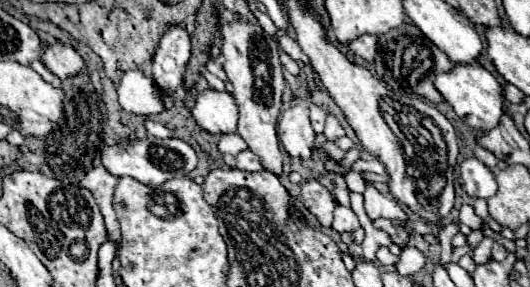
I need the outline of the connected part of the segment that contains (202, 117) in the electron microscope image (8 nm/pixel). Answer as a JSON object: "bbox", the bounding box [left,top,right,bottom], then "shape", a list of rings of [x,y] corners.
{"bbox":[191,88,239,136],"shape":[[[209,88],[195,96],[191,116],[195,118],[197,126],[211,136],[235,134],[239,122],[239,106],[231,92]]]}

